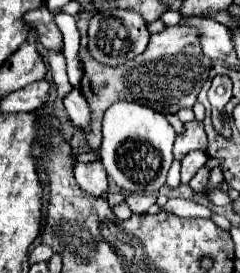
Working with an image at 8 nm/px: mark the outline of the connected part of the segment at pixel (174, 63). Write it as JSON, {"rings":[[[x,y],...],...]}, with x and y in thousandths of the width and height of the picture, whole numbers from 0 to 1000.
{"rings":[[[363,66],[321,73],[321,103],[338,117],[338,176],[329,176],[329,220],[346,227],[346,293],[338,293],[338,337],[371,374],[388,454],[379,476],[346,484],[371,542],[404,549],[421,535],[421,440],[438,403],[488,374],[488,366],[546,366],[588,374],[604,388],[629,388],[638,403],[671,418],[729,418],[754,396],[796,396],[821,374],[821,344],[863,286],[863,256],[879,249],[871,212],[838,190],[829,117],[796,95],[704,95],[696,110],[638,125],[613,183],[571,205],[563,220],[521,227],[513,242],[438,242],[413,234],[396,212],[379,212],[363,183]]]}

